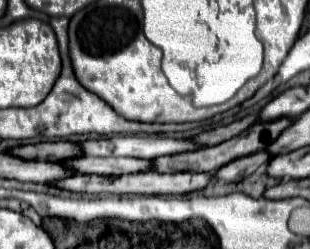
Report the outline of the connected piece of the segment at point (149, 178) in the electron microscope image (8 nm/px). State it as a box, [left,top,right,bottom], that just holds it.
[48,172,212,194]

